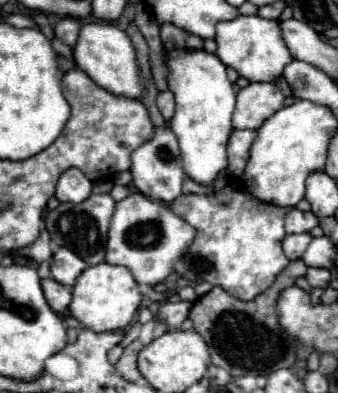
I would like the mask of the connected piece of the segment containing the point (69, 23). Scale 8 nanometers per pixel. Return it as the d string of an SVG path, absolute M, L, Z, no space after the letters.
M63 17L57 25L55 25L55 35L57 39L61 39L65 45L73 47L77 37L79 37L79 31L81 31L81 21L75 19L75 17Z

